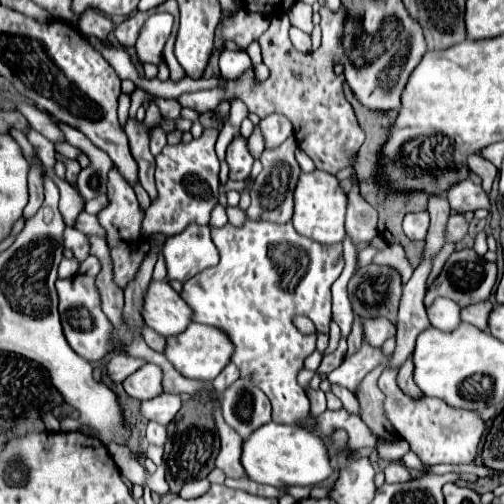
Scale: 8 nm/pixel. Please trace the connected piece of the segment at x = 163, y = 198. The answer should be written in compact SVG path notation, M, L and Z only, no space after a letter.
M203 131L199 139L191 143L169 147L165 145L163 151L155 157L157 159L157 201L147 209L141 221L141 235L147 239L153 233L163 235L177 235L189 225L207 225L211 211L217 205L219 195L219 159L215 155L215 141L217 131Z

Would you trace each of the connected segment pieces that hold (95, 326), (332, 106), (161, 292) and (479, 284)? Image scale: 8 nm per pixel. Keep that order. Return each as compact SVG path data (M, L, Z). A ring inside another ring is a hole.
M77 273L67 279L57 279L55 287L59 293L59 315L61 315L61 325L63 325L67 343L83 359L87 359L91 363L101 361L105 355L109 355L113 351L113 345L111 345L113 343L113 325L101 311L101 299L99 299L99 291L95 287L95 277Z
M320 7L320 27L323 32L323 47L313 53L299 53L289 39L289 17L273 17L271 27L261 35L259 45L263 51L263 63L271 69L271 75L265 81L257 81L253 69L245 71L239 79L227 81L225 89L209 89L185 93L179 97L183 107L191 107L199 113L215 111L221 101L241 99L251 113L257 113L261 119L271 113L287 115L295 127L295 137L299 147L313 159L317 169L327 173L337 173L343 167L349 167L349 155L355 155L365 139L351 103L343 93L343 77L333 73L333 55L341 57L341 23L345 23L343 9L331 13L327 7Z
M151 281L141 307L145 325L155 329L159 335L179 335L189 325L189 305L179 299L179 293L171 289L167 281Z
M461 249L461 251L453 251L449 255L449 259L445 261L441 273L437 275L437 279L431 283L427 295L425 295L425 305L433 303L439 297L447 297L451 301L455 301L459 307L467 307L471 303L479 303L479 301L487 301L491 295L491 289L495 285L497 279L497 265L485 261L483 257L479 257L473 249Z

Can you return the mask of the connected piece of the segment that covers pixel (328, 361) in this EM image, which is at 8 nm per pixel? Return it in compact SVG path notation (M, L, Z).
M341 339L341 341L339 341L337 351L335 351L335 353L331 353L331 355L327 355L327 357L323 357L323 361L321 361L321 365L319 365L317 373L319 373L319 375L329 375L333 369L337 369L337 367L343 363L345 351L347 351L347 341L345 341L345 339Z

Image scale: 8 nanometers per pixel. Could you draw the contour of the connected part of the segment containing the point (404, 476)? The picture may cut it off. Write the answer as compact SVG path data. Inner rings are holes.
M401 462L391 463L385 467L385 481L387 483L399 483L399 481L409 481L411 473Z

